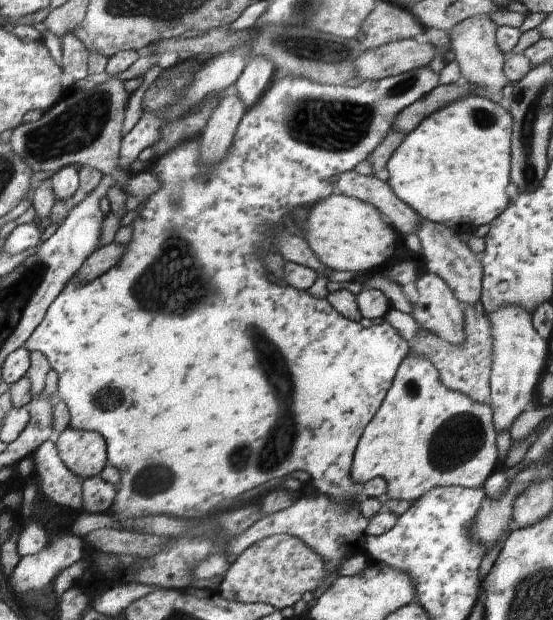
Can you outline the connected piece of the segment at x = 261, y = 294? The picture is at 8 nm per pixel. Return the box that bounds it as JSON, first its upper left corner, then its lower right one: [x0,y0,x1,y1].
[24,66,440,522]

